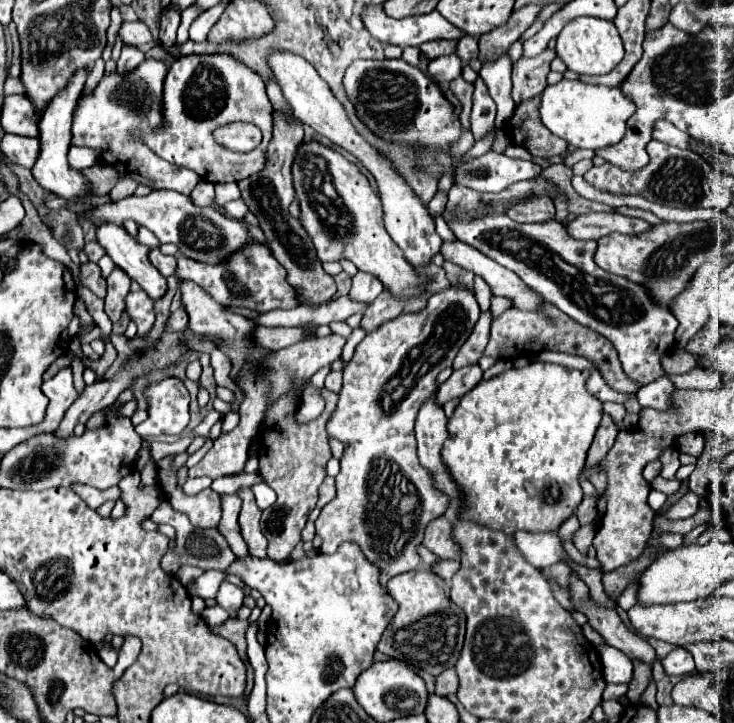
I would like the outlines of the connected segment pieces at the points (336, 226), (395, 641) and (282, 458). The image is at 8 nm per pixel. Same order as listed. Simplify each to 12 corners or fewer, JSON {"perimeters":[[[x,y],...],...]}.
{"perimeters":[[[310,140],[292,164],[322,262],[348,258],[396,296],[422,294],[356,164]],[[432,570],[390,578],[400,608],[378,650],[432,676],[454,668],[466,614]],[[310,382],[266,408],[258,474],[278,494],[262,512],[272,560],[300,542],[332,458],[324,424],[296,420]]]}

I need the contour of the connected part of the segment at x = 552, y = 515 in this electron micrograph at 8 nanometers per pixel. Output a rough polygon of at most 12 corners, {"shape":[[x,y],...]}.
{"shape":[[586,370],[482,380],[442,448],[458,520],[558,532],[602,418]]}

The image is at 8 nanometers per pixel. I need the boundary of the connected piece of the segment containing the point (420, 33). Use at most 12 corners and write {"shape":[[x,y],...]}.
{"shape":[[364,6],[364,28],[382,44],[420,46],[462,34],[440,12],[390,18]]}

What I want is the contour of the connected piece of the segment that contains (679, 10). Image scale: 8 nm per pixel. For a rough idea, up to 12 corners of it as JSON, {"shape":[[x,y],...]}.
{"shape":[[684,2],[672,10],[672,26],[686,34],[698,34],[704,24],[692,20]]}

